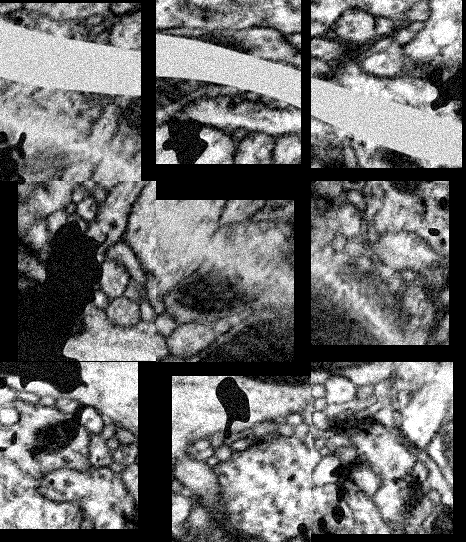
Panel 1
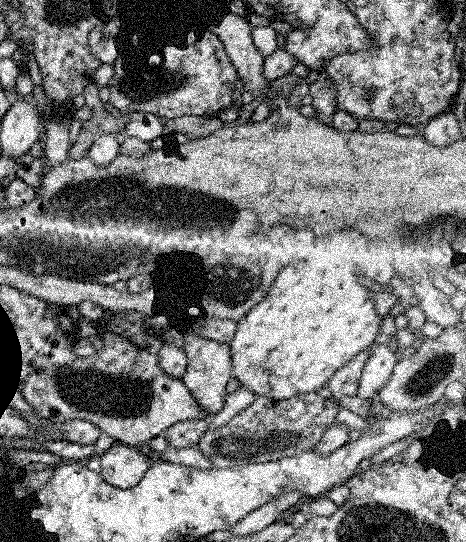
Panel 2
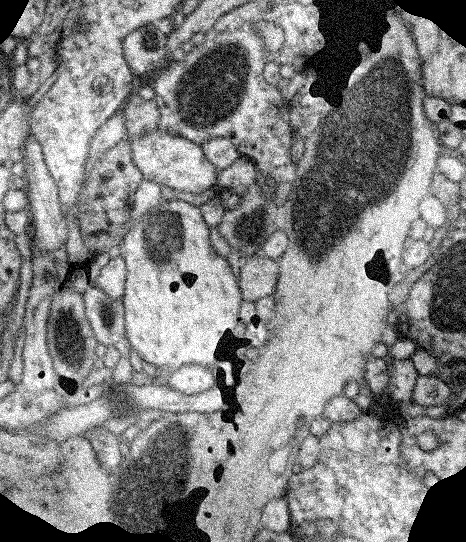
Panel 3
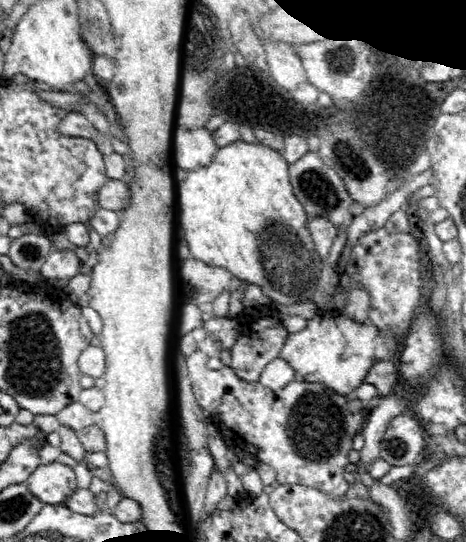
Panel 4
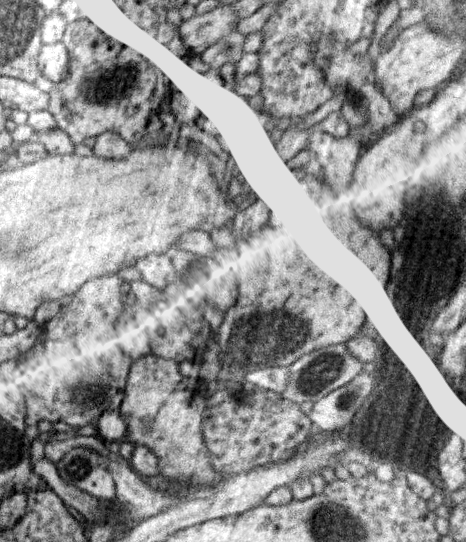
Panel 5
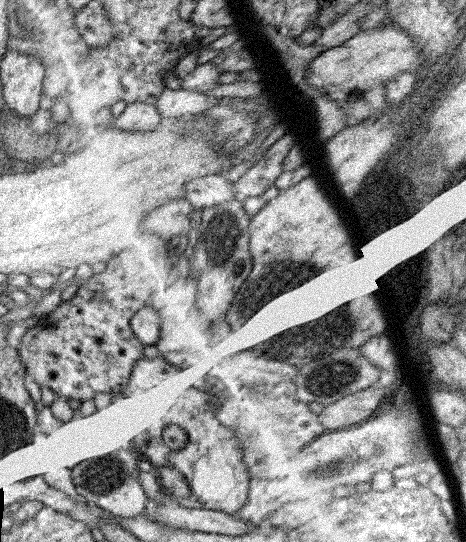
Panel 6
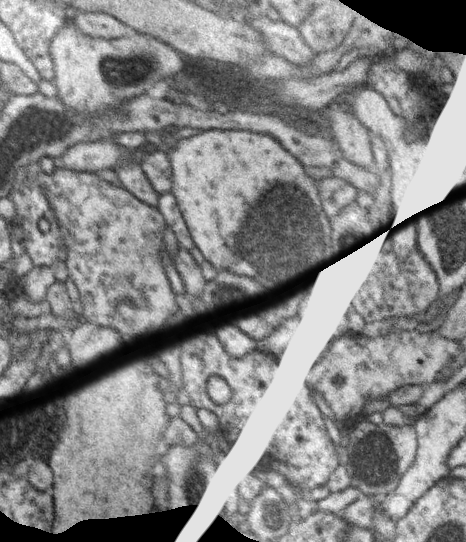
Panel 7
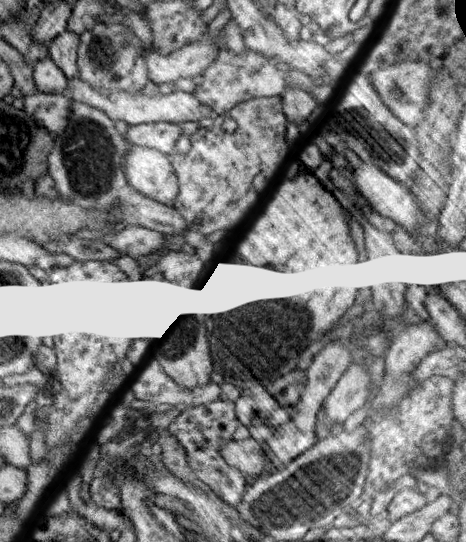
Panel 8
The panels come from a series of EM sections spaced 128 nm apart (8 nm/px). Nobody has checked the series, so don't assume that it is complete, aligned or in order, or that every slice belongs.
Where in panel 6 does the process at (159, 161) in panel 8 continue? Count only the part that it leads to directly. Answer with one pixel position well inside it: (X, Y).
(143, 117)

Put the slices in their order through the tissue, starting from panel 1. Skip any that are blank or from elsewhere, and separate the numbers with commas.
1, 2, 3, 4, 5, 6, 7, 8

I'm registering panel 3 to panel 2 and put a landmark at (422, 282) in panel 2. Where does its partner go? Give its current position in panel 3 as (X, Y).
(155, 404)

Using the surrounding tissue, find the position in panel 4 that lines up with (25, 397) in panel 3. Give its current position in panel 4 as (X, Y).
(358, 69)

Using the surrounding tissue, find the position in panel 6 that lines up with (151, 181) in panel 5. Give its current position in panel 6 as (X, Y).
(176, 136)

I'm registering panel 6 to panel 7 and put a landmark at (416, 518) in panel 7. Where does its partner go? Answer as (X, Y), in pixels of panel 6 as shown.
(53, 524)

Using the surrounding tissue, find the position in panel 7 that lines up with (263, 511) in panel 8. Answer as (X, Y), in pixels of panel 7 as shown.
(451, 251)

